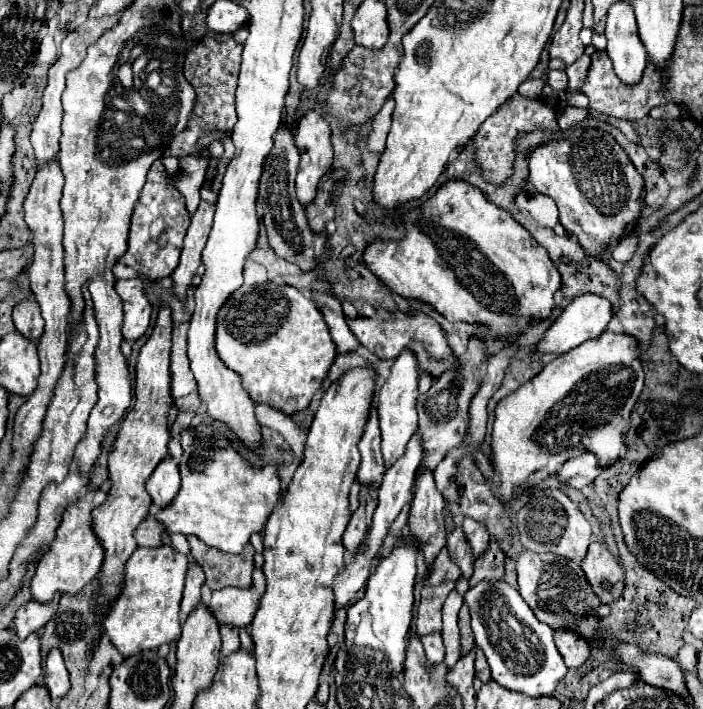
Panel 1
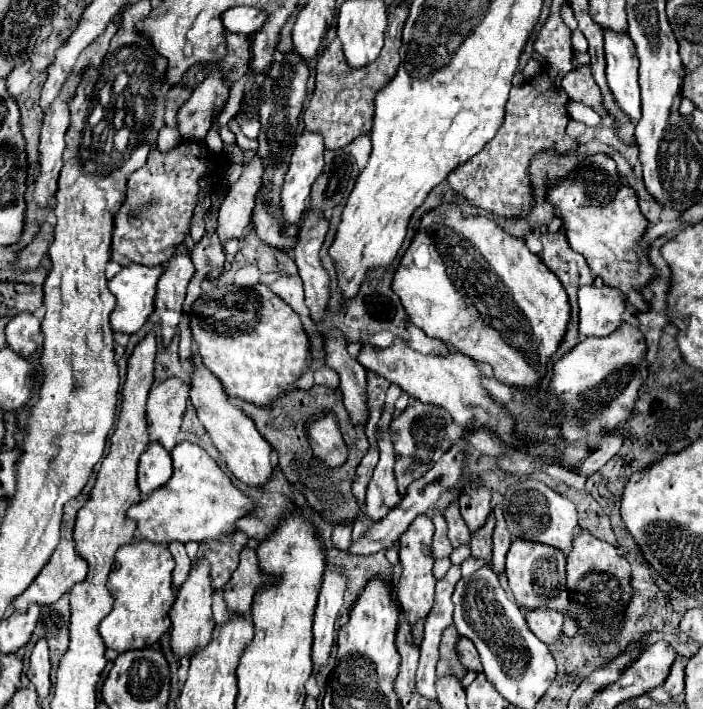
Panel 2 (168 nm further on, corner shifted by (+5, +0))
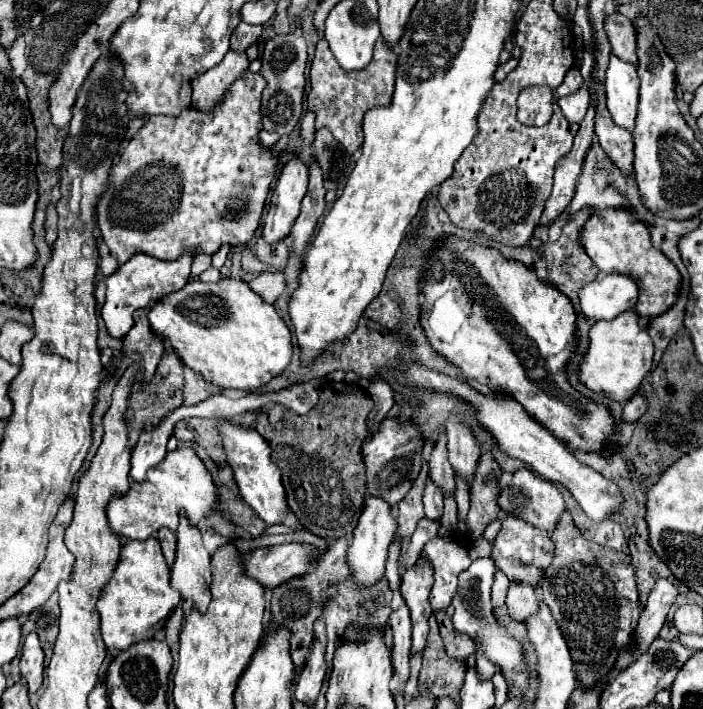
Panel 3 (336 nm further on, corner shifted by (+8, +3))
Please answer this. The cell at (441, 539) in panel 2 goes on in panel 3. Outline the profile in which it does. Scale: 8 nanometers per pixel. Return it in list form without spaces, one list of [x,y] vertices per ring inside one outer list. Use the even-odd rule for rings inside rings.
[[[428,479],[426,489],[424,489],[424,509],[426,509],[428,519],[442,517],[442,499],[444,499],[444,493],[440,491],[440,487],[436,487],[436,483]]]

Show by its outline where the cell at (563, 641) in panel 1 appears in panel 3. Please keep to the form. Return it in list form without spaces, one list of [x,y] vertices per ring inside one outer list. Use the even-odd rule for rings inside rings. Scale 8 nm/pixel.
[[[510,581],[506,589],[506,607],[512,619],[524,621],[538,611],[538,595],[532,587],[524,587],[524,583]]]

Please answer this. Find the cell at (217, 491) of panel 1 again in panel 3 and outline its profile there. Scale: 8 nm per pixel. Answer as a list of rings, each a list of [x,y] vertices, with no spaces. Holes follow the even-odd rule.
[[[178,447],[166,453],[160,467],[148,471],[144,483],[130,483],[130,489],[122,495],[116,495],[106,505],[106,517],[112,533],[126,539],[144,541],[158,533],[160,527],[176,531],[178,527],[178,509],[184,509],[192,525],[198,525],[214,507],[216,507],[216,485],[210,479],[208,469],[196,457],[192,447]]]

